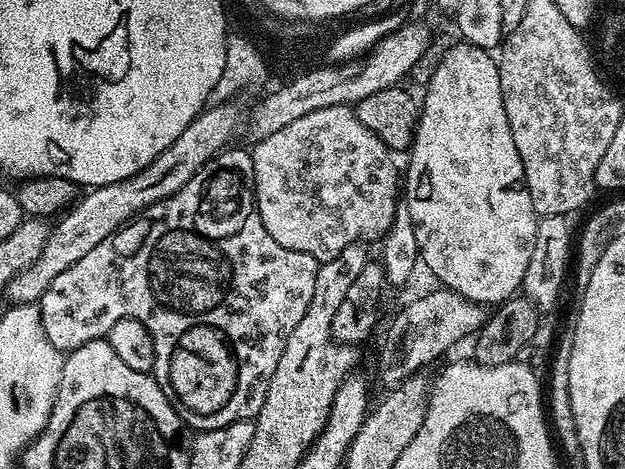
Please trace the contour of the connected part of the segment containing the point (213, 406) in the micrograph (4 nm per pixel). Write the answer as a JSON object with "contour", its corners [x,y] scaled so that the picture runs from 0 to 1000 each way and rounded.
{"contour":[[[363,316],[355,326],[338,337],[336,343],[320,356],[314,367],[314,375],[307,375],[307,384],[301,384],[301,392],[294,392],[294,401],[288,401],[288,409],[282,409],[272,422],[266,422],[261,431],[243,435],[235,448],[227,450],[218,465],[208,467],[202,480],[194,482],[186,495],[179,495],[179,503],[173,503],[173,512],[160,512],[160,520],[154,520],[154,529],[147,529],[147,537],[138,539],[130,554],[122,554],[122,563],[115,563],[115,571],[109,571],[104,580],[96,580],[96,588],[90,588],[90,597],[83,597],[83,606],[77,606],[77,623],[70,623],[67,642],[67,689],[70,691],[70,708],[77,716],[80,731],[93,746],[110,751],[128,742],[142,729],[155,729],[168,723],[170,710],[179,699],[179,691],[186,691],[186,682],[194,678],[216,678],[230,691],[230,699],[237,699],[237,708],[246,727],[246,787],[243,804],[253,812],[253,823],[262,836],[262,844],[275,861],[275,870],[290,887],[293,902],[299,910],[312,908],[312,919],[322,921],[338,917],[339,913],[358,913],[365,904],[371,904],[386,891],[408,893],[416,878],[416,870],[422,861],[422,844],[429,844],[429,819],[435,819],[435,802],[442,795],[442,776],[448,776],[448,759],[454,759],[454,733],[461,733],[461,716],[467,716],[474,691],[480,691],[480,682],[486,682],[486,665],[493,665],[493,648],[499,640],[499,623],[506,623],[506,580],[510,561],[499,546],[493,546],[493,537],[474,537],[467,529],[454,529],[454,520],[442,520],[442,512],[435,512],[435,503],[429,503],[429,486],[422,486],[422,478],[416,469],[416,452],[413,450],[413,429],[406,416],[406,341],[398,318],[374,320],[376,316]]]}

